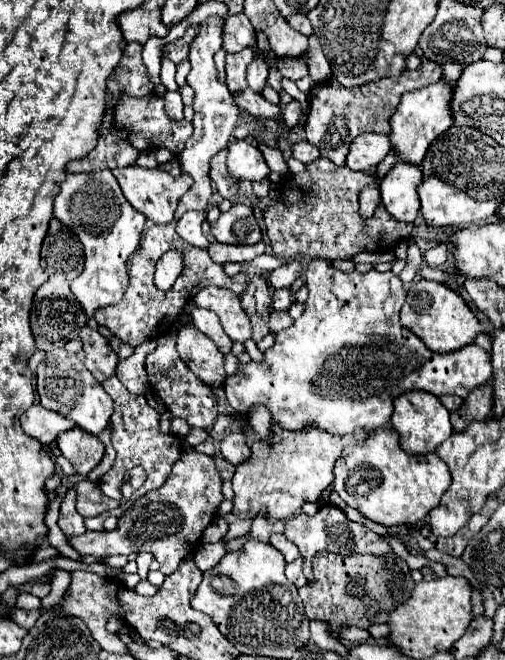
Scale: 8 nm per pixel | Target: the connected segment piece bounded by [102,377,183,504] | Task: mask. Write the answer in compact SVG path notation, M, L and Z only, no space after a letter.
M111 378L111 384L103 384L105 392L113 398L115 402L115 412L111 416L111 442L115 446L117 458L113 468L107 474L125 474L129 468L133 466L143 466L145 472L149 472L145 484L141 486L141 490L137 490L125 504L133 504L137 498L145 496L147 490L155 490L159 486L163 486L163 482L167 480L173 462L179 458L181 448L183 448L183 438L177 438L173 434L163 434L159 430L159 414L157 410L153 410L147 400L143 396L133 396L129 394L129 390L125 390L125 386L120 384L117 378Z

